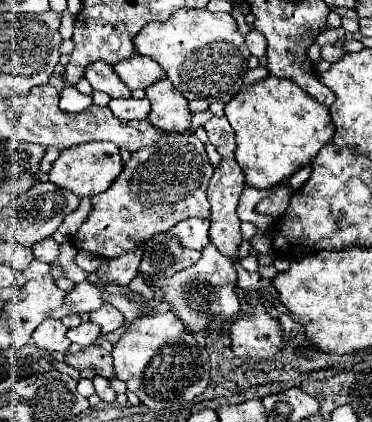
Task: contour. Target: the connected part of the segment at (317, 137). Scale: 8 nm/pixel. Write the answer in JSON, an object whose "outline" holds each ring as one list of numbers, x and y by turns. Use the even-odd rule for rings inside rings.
{"outline":[[267,76,243,88,225,106,225,116,237,138,235,160,247,184,253,188,271,188,273,184,289,180,291,174,317,156,335,132,327,106,319,104,305,90,295,86,295,82,275,76]]}

